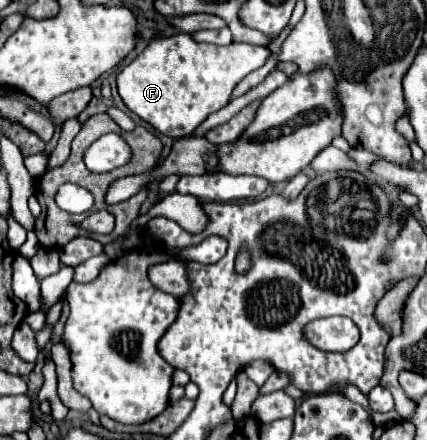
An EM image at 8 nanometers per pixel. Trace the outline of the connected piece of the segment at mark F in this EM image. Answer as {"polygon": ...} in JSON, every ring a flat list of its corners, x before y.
{"polygon":[[178,33,152,41,132,63,128,63,116,77,118,93,126,107,154,129,172,139,182,139,188,137,210,113,226,107,232,89,248,73,260,69,270,55,270,49,260,45,230,43,220,47,212,43,196,43,190,35]]}

